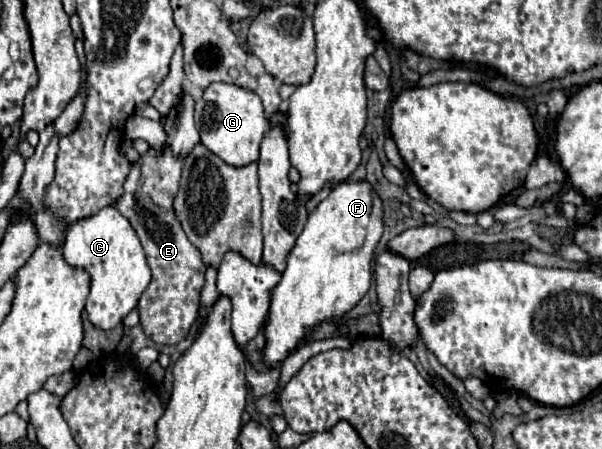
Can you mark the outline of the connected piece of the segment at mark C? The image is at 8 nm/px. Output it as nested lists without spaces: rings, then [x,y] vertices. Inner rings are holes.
[[[105,206],[97,216],[93,214],[69,224],[63,240],[63,258],[69,266],[81,268],[89,274],[91,282],[85,310],[89,322],[99,330],[113,330],[119,326],[125,316],[137,308],[137,302],[151,280],[151,270],[135,230],[113,206]]]

